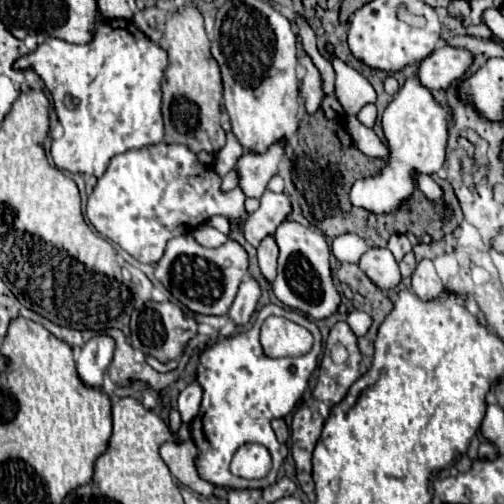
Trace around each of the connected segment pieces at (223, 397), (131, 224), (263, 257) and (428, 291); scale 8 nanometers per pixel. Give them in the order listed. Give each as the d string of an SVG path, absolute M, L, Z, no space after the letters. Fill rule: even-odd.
M268 304L258 312L258 318L254 320L252 328L238 332L234 336L222 338L210 346L204 346L200 352L198 368L196 368L196 382L202 386L204 396L200 404L200 430L202 436L196 436L198 456L196 456L196 468L198 476L216 488L224 490L244 490L244 488L266 488L276 482L278 470L282 466L284 456L288 454L286 444L280 444L276 440L274 430L270 428L272 418L288 416L298 400L302 398L304 390L308 388L308 380L316 368L318 354L322 350L322 338L318 326L308 320L304 314L294 312L284 306ZM268 316L284 316L304 328L308 328L314 334L314 346L308 354L298 358L268 358L260 348L260 326ZM296 366L296 374L292 374L288 368ZM246 442L262 444L272 454L272 472L264 478L264 482L248 482L244 478L236 478L230 472L230 460L234 452L244 446Z
M158 142L118 154L110 160L108 170L98 178L88 196L86 216L100 234L116 242L132 258L144 264L156 264L166 252L170 238L196 230L214 214L228 220L246 214L244 192L238 186L230 192L222 192L220 184L222 178L218 172L212 166L206 168L184 144Z
M274 234L266 236L262 244L258 246L258 262L262 274L272 282L276 278L276 260L278 260L278 244L274 240Z
M428 258L420 260L412 274L412 292L420 300L434 300L434 298L442 296L442 290L444 290L444 286L436 274L432 260L428 260Z

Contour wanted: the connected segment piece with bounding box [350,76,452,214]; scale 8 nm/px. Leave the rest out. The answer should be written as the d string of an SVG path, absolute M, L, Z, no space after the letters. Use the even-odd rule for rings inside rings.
M410 76L406 84L396 92L396 98L384 110L382 128L388 140L388 160L378 176L360 178L350 190L352 206L360 206L372 214L394 214L418 188L416 174L436 174L444 164L444 148L448 138L450 114L440 106L428 88L424 88L418 76Z

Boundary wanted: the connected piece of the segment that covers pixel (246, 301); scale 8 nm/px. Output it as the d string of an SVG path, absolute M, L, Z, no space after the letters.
M246 276L242 280L242 284L240 284L240 290L238 290L236 298L234 298L234 304L232 304L230 312L228 312L228 316L238 326L248 324L250 322L250 316L256 310L256 304L258 304L260 296L262 296L262 288L260 288L258 280L254 276Z

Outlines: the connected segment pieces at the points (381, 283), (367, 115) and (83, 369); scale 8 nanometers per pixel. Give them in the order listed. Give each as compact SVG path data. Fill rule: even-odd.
M370 248L358 266L382 290L392 290L400 284L400 270L388 248Z
M375 104L366 105L366 108L362 108L356 117L362 124L366 124L368 128L372 128L377 119Z
M106 334L90 338L82 346L80 356L76 360L76 370L82 382L88 386L100 386L104 372L110 366L112 354L114 354L114 338Z

